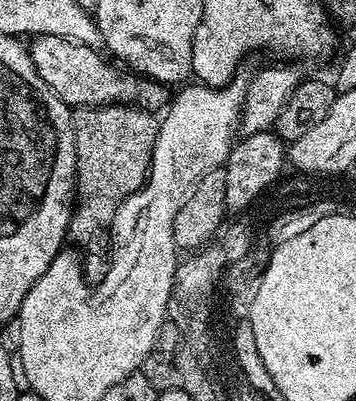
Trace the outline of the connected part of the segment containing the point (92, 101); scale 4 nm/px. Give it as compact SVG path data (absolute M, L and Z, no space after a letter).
M51 35L33 36L29 40L28 50L32 57L32 65L36 65L36 73L44 77L44 85L48 85L48 89L52 89L52 93L56 93L56 97L60 97L60 101L64 101L71 109L107 107L109 103L124 103L158 113L167 106L167 84L131 73L121 66L113 67L109 63L111 60L101 50Z

